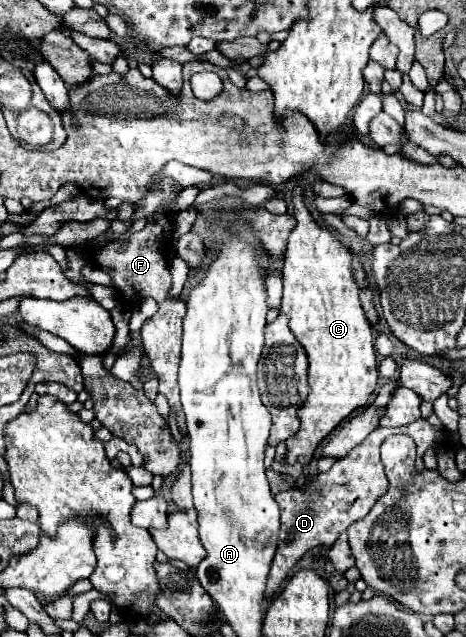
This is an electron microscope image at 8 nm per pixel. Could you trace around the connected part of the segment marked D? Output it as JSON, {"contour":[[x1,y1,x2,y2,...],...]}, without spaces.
{"contour":[[417,420,409,426,401,428,375,428,359,446,355,446,345,458,337,460,333,468,325,474,319,474,313,484,309,484,305,490,285,490,275,496,279,508,281,508,281,534,279,534,279,546,277,554,271,564,271,572,267,578,265,598,273,598,279,590,283,580,289,576,291,568,301,560,301,556,315,548,315,546,333,546,337,538,357,520,365,518,373,504,388,490,389,482,385,474,383,462,379,458,379,446,383,440,391,434,407,434,417,444,417,470,423,470,423,454,433,448,447,446,447,432,433,428,427,420]]}

